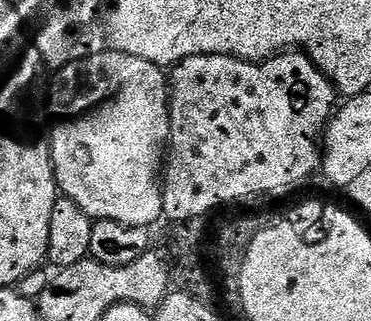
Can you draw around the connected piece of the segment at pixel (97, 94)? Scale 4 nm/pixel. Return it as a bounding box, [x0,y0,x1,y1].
[50,52,171,227]

